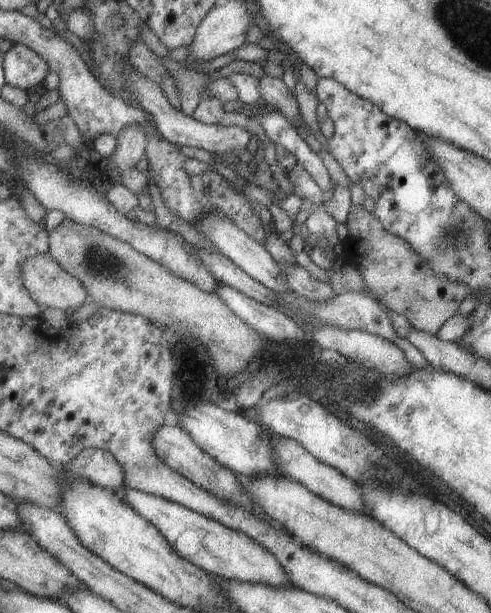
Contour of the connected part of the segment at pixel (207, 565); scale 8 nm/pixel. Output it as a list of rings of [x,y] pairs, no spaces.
[[[123,486],[119,490],[119,496],[139,516],[143,516],[149,524],[153,524],[181,558],[207,570],[211,576],[221,576],[225,580],[239,580],[239,582],[251,582],[251,584],[269,584],[273,588],[289,584],[285,570],[281,568],[277,558],[273,554],[269,554],[261,544],[257,544],[249,536],[245,536],[243,532],[231,530],[231,528],[219,524],[217,520],[211,520],[177,502],[145,494],[141,490]]]

